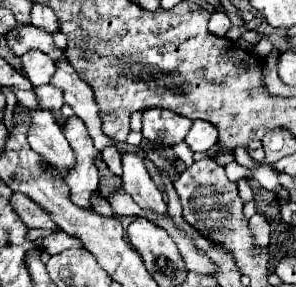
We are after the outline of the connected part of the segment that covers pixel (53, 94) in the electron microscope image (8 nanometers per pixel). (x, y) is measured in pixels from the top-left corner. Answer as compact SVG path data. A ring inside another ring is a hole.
M47 84L47 86L39 86L39 88L35 88L37 92L37 100L39 100L39 108L41 110L49 110L49 112L57 112L57 110L61 110L61 106L65 104L65 100L63 100L63 90L61 88L55 88L55 86L51 86L51 84Z

